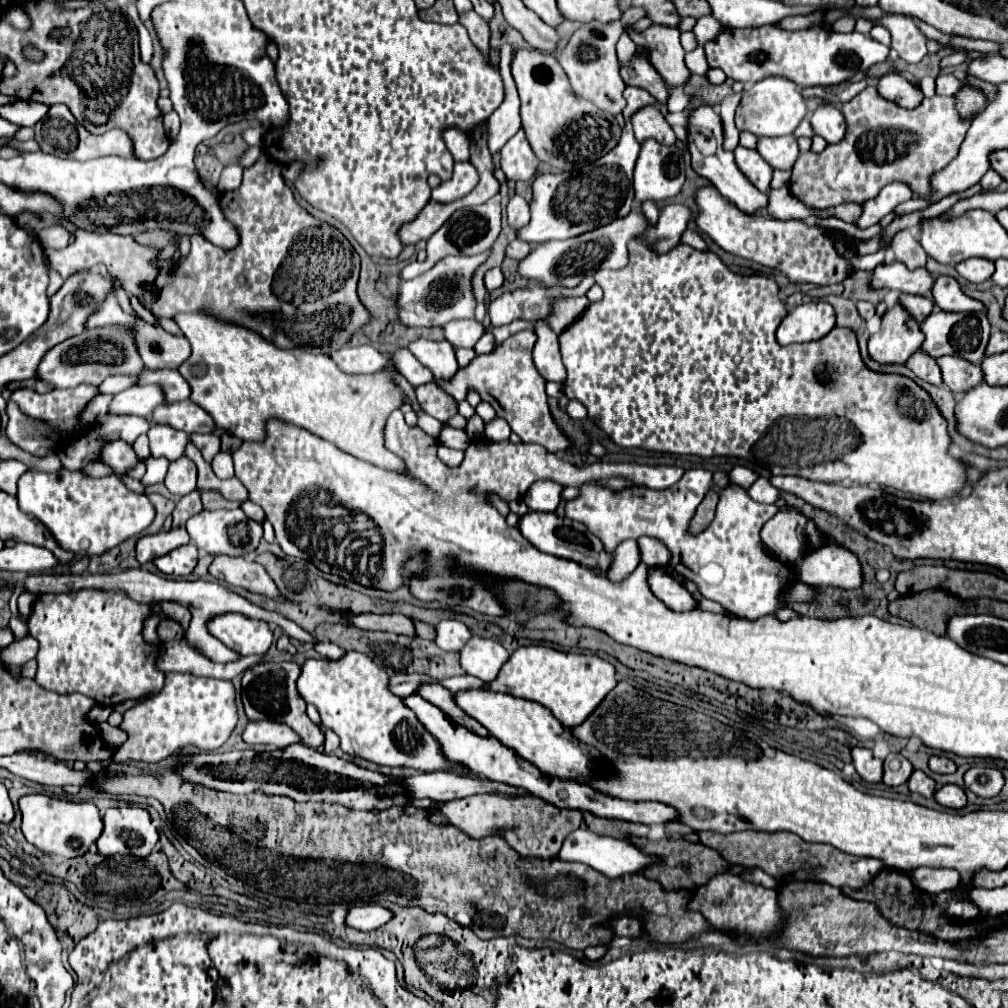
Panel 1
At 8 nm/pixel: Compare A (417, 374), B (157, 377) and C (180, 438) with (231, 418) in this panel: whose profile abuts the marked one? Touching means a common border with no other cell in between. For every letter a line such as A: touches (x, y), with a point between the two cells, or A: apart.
A: touches (394, 366)
B: touches (186, 381)
C: apart

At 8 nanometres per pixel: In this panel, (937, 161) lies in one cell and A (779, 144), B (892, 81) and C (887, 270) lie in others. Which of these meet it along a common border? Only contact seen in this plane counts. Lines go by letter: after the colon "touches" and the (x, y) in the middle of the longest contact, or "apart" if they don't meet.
A: touches (795, 161)
B: touches (895, 102)
C: apart

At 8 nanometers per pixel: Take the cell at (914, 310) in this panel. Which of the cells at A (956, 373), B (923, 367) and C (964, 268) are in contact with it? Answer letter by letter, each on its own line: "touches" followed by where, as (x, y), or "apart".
A: apart
B: apart
C: apart

